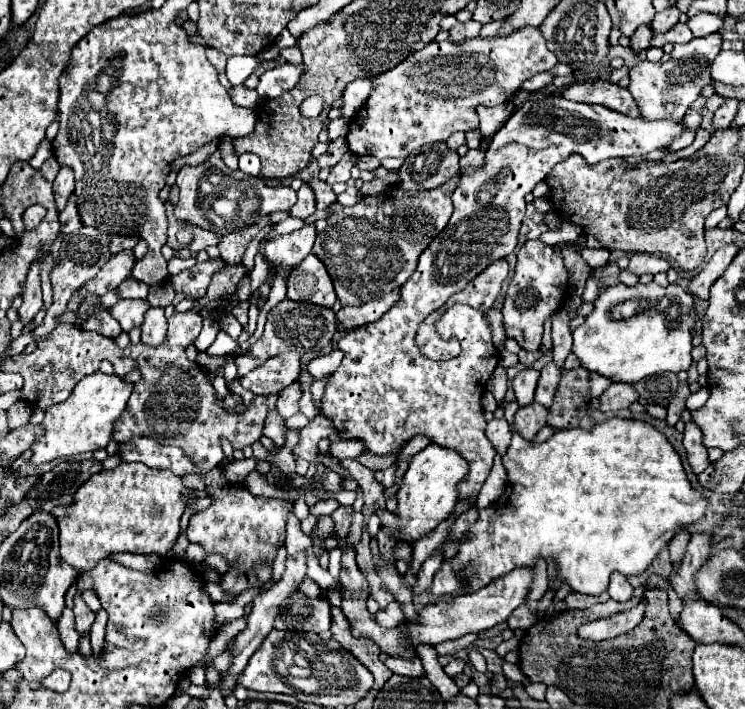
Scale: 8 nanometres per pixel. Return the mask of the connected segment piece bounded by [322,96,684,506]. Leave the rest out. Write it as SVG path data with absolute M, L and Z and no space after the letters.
M562 96L526 100L510 116L510 120L494 134L490 148L486 150L484 166L468 168L466 174L460 174L460 186L452 194L454 212L448 220L448 226L420 254L414 274L400 286L400 300L394 304L394 308L390 308L380 320L364 324L340 338L338 348L344 352L344 358L338 370L328 378L322 396L322 416L332 420L334 430L344 440L362 440L364 448L376 456L394 454L402 444L406 444L414 436L426 436L432 444L456 450L470 466L466 478L462 480L462 484L458 484L458 502L466 500L470 502L470 506L476 506L476 496L484 480L488 478L492 460L496 456L492 444L484 436L486 420L482 418L480 396L486 390L488 378L498 366L498 350L494 348L484 314L464 304L455 304L442 314L442 318L438 320L438 332L442 334L442 338L460 340L462 352L474 354L460 354L458 358L447 361L428 360L420 354L420 348L416 346L416 328L426 320L426 316L430 316L434 310L440 310L452 294L464 290L470 280L474 280L482 270L488 268L488 264L506 258L516 248L518 230L526 212L524 196L532 192L536 182L544 180L558 162L564 162L572 154L580 154L590 164L596 164L606 158L644 156L668 146L676 136L682 134L682 130L684 128L680 122L648 122L644 118L630 118L622 116L620 112L610 112L602 106L570 102Z

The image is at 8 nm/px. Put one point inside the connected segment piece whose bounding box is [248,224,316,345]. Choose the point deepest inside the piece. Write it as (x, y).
(284, 253)

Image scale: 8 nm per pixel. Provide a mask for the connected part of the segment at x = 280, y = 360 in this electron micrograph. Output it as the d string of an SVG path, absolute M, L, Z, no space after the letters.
M298 354L274 356L258 370L252 370L250 374L246 374L240 380L240 384L254 394L262 394L262 396L278 394L282 388L296 382L298 368L300 368Z

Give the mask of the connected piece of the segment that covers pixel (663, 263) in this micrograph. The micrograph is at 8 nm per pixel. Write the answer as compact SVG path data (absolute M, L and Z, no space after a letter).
M632 254L630 264L628 264L628 270L636 276L658 274L658 272L666 272L668 268L670 268L668 260L654 256L654 254Z

